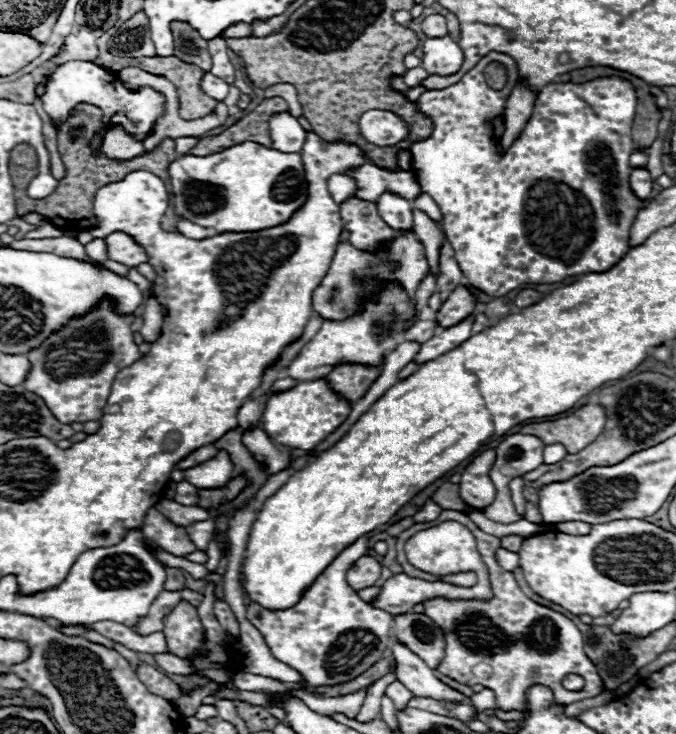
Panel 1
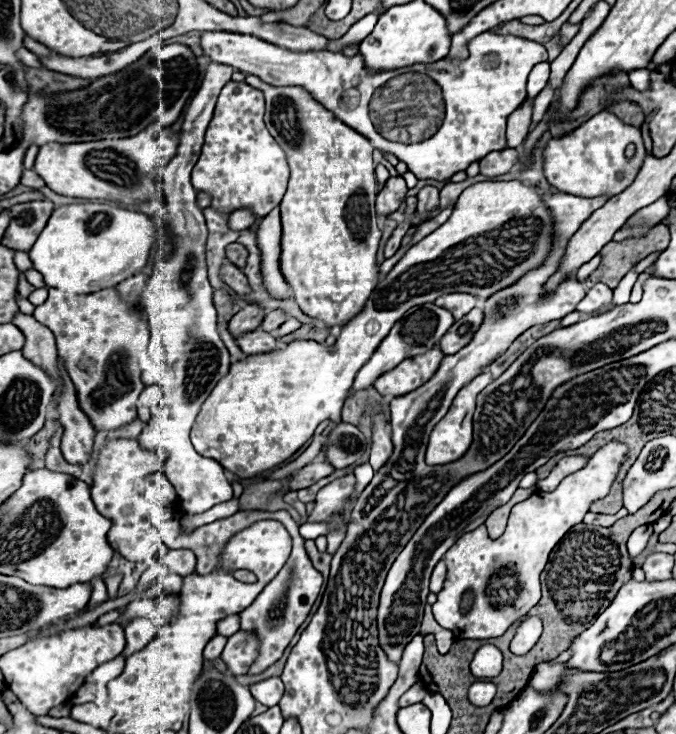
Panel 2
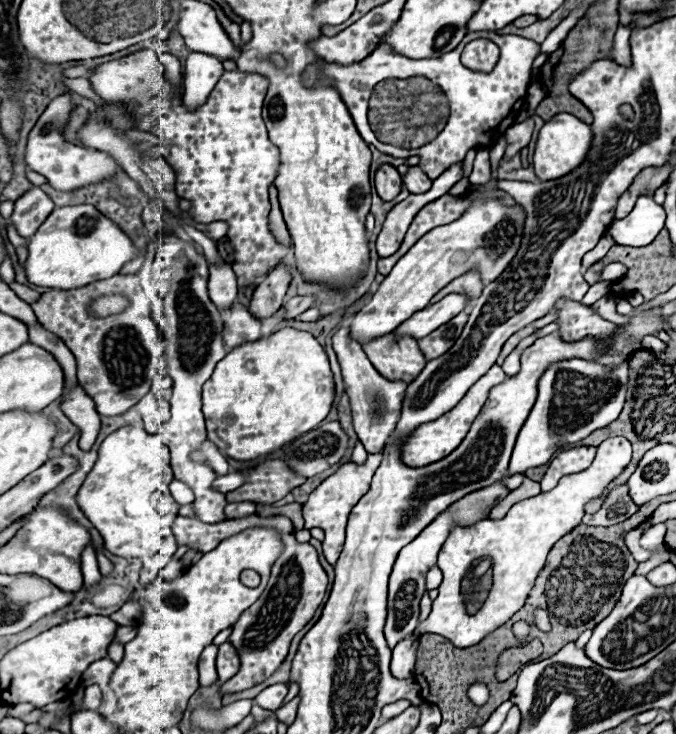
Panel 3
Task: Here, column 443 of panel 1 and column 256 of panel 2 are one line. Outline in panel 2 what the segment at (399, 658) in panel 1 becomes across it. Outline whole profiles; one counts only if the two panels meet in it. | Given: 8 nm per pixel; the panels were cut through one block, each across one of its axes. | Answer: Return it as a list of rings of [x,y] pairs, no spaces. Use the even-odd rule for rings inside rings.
[[[272,676],[272,678],[266,678],[262,682],[252,684],[250,692],[252,692],[256,702],[270,708],[270,706],[276,706],[280,702],[280,696],[284,694],[284,684],[278,676]]]

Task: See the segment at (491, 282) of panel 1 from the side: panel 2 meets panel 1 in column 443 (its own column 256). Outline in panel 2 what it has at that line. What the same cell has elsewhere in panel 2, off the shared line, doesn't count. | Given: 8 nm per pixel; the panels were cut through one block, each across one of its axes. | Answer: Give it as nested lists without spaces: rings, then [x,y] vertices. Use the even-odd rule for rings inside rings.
[[[228,82],[222,88],[222,94],[218,98],[214,118],[206,132],[206,144],[202,148],[202,154],[192,170],[192,186],[198,192],[212,194],[212,206],[220,212],[234,212],[240,208],[248,208],[256,214],[256,222],[252,230],[258,228],[258,222],[280,204],[288,182],[288,164],[284,150],[276,144],[276,140],[270,136],[264,124],[264,94],[244,82]]]

